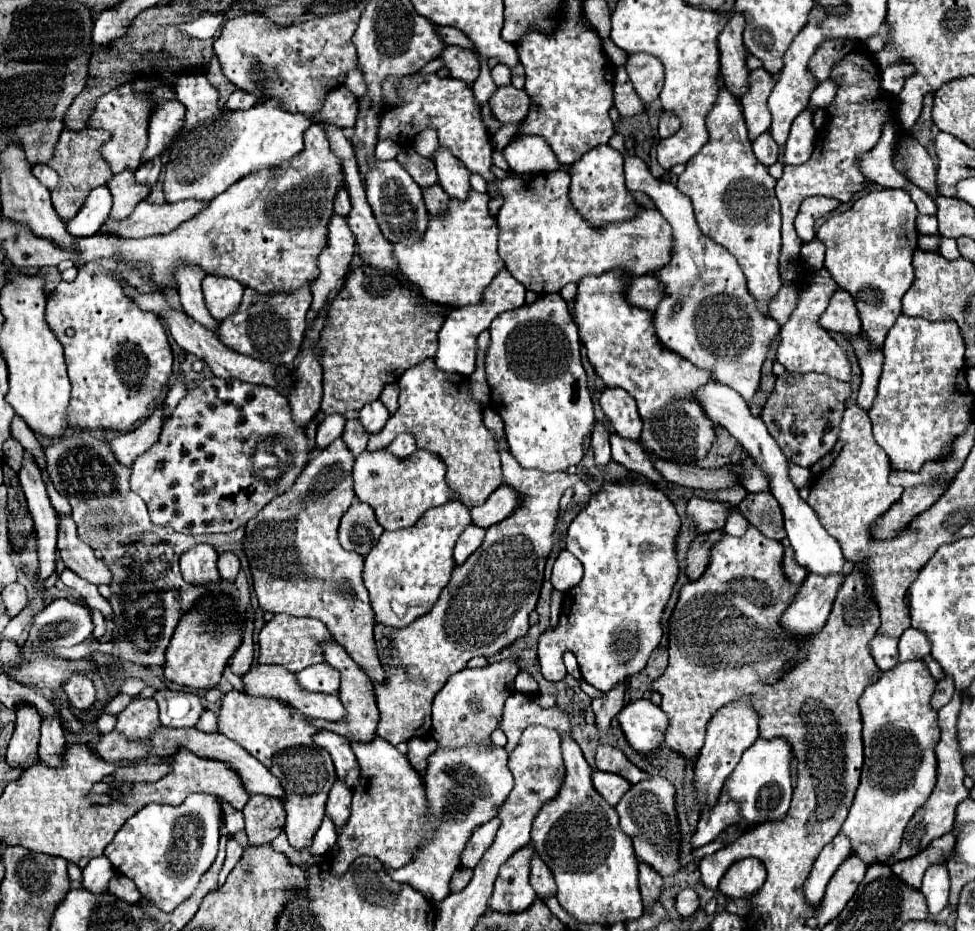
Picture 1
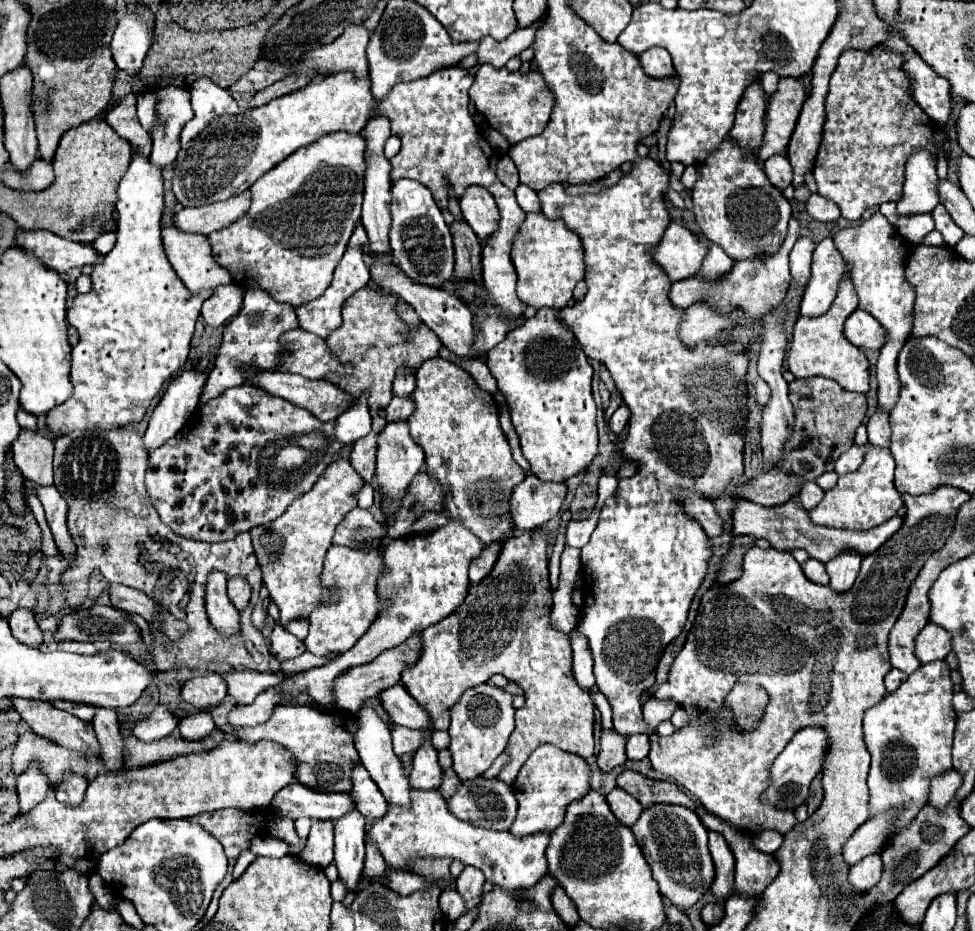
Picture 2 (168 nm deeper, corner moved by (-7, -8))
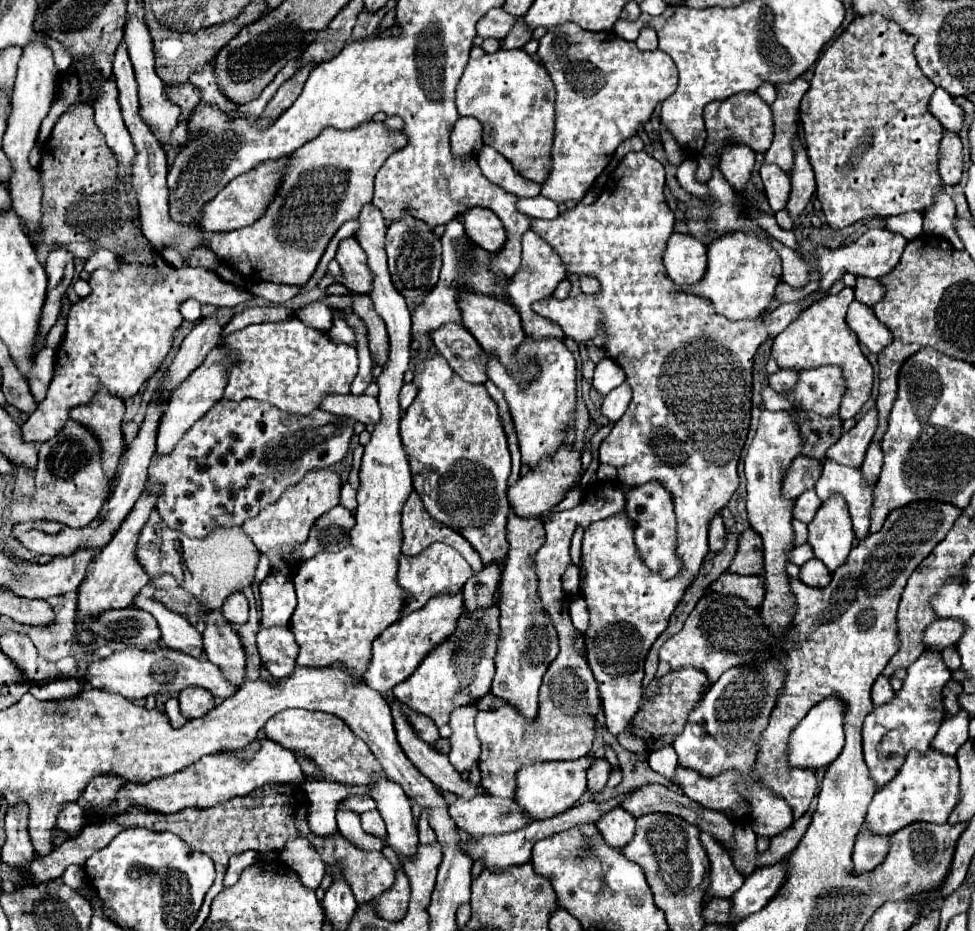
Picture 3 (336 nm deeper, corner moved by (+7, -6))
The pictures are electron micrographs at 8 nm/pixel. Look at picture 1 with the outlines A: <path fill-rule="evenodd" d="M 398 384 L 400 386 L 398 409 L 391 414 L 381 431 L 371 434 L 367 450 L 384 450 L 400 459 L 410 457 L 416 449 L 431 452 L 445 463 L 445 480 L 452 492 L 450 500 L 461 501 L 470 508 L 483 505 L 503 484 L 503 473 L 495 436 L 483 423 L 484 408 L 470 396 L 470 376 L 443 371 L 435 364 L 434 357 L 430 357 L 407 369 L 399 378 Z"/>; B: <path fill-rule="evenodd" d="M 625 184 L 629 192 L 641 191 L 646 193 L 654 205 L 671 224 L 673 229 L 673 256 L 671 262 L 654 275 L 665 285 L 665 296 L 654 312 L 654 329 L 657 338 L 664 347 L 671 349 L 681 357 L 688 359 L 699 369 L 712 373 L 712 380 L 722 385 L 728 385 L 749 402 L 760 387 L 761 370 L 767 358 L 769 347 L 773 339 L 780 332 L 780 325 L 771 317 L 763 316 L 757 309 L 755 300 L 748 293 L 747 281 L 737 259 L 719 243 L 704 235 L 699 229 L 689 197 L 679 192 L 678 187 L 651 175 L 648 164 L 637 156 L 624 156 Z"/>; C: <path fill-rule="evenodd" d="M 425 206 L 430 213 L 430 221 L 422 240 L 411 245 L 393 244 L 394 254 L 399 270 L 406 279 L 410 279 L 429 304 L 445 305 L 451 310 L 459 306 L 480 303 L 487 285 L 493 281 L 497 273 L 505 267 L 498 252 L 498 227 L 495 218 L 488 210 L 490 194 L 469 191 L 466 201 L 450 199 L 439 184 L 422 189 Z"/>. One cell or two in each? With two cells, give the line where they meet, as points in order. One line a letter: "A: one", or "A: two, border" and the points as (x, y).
A: two, border (416, 448), (414, 438), (411, 435), (400, 433), (384, 450)
B: one
C: two, border (450, 199), (447, 211), (443, 216), (431, 215)

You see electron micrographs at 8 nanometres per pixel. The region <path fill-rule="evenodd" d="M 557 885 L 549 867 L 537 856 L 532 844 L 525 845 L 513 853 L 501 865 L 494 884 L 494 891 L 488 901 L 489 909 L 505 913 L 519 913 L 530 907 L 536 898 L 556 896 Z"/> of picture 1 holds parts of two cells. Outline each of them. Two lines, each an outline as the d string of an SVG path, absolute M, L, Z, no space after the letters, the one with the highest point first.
M532 844L525 845L501 865L488 901L490 910L519 913L535 901L537 894L530 883L530 861L534 854Z
M535 853L530 861L530 883L537 898L546 899L556 896L557 885L549 867Z

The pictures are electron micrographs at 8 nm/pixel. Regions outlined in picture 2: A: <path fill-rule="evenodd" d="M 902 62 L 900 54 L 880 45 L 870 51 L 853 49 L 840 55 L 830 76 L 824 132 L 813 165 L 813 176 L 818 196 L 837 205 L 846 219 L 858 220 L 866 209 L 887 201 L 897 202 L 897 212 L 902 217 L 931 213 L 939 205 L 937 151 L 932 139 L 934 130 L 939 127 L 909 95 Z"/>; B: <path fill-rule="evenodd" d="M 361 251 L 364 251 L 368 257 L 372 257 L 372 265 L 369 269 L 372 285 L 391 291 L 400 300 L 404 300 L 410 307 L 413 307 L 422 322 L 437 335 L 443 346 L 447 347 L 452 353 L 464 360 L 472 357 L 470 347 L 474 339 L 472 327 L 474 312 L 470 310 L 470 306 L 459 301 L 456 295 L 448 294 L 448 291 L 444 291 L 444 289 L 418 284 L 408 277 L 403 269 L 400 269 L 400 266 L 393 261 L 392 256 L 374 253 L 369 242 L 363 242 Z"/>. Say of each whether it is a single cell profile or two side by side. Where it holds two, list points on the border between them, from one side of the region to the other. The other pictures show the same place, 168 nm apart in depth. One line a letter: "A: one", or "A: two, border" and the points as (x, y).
A: two, border (936, 156), (927, 147), (917, 147), (907, 157), (904, 164), (902, 189), (897, 201)
B: one

